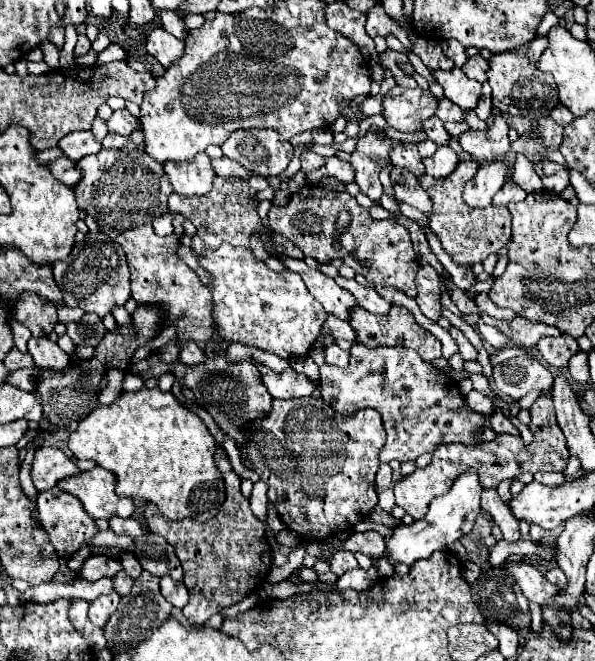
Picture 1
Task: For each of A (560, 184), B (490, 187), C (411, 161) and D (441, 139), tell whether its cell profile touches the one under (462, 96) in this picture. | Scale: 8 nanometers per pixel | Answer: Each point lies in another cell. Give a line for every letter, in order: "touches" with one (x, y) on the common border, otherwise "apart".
A: apart
B: apart
C: apart
D: apart

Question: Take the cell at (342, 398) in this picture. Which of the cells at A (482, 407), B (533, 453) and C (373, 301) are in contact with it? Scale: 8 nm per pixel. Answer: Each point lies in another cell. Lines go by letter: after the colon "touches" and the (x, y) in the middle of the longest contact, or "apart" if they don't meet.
A: touches (473, 409)
B: touches (456, 443)
C: apart

